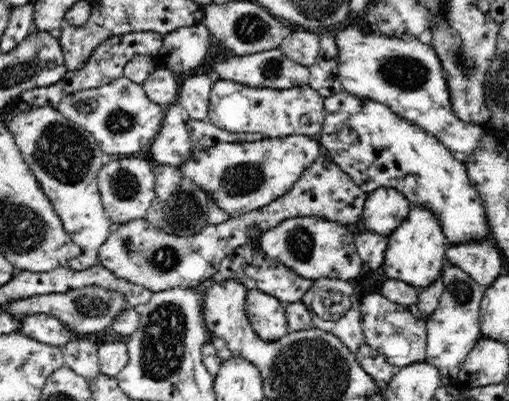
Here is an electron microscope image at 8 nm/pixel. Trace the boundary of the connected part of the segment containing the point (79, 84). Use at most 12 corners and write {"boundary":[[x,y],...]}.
{"boundary":[[163,34],[108,38],[80,69],[21,98],[57,109],[64,97],[123,75],[136,54],[156,58]]}

